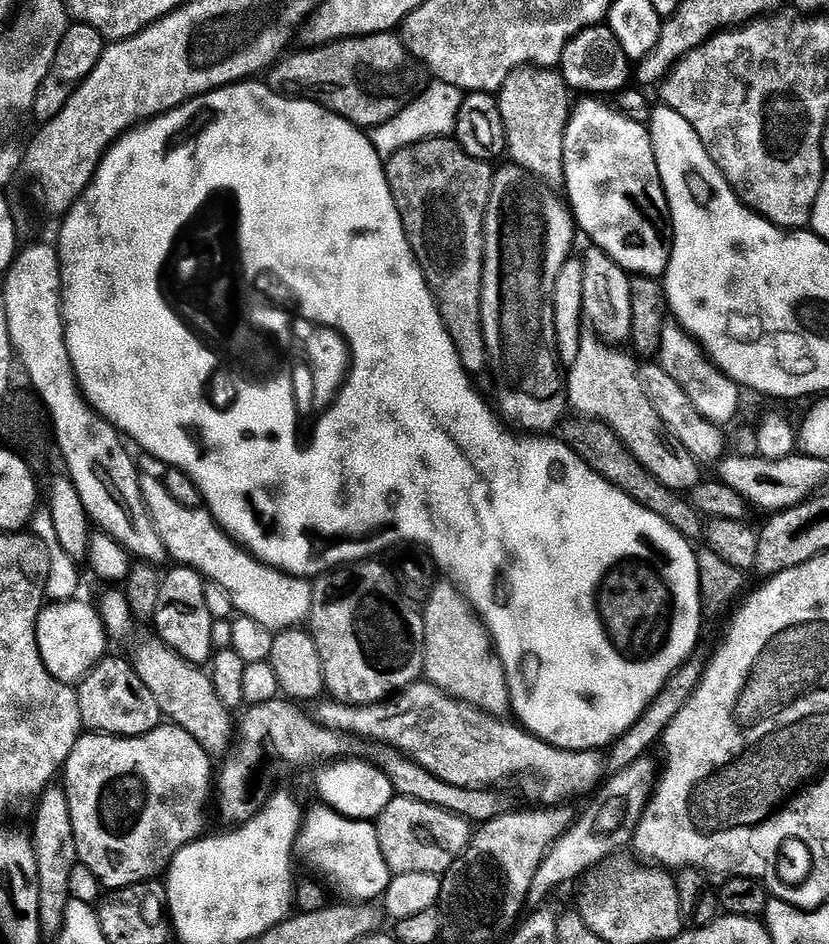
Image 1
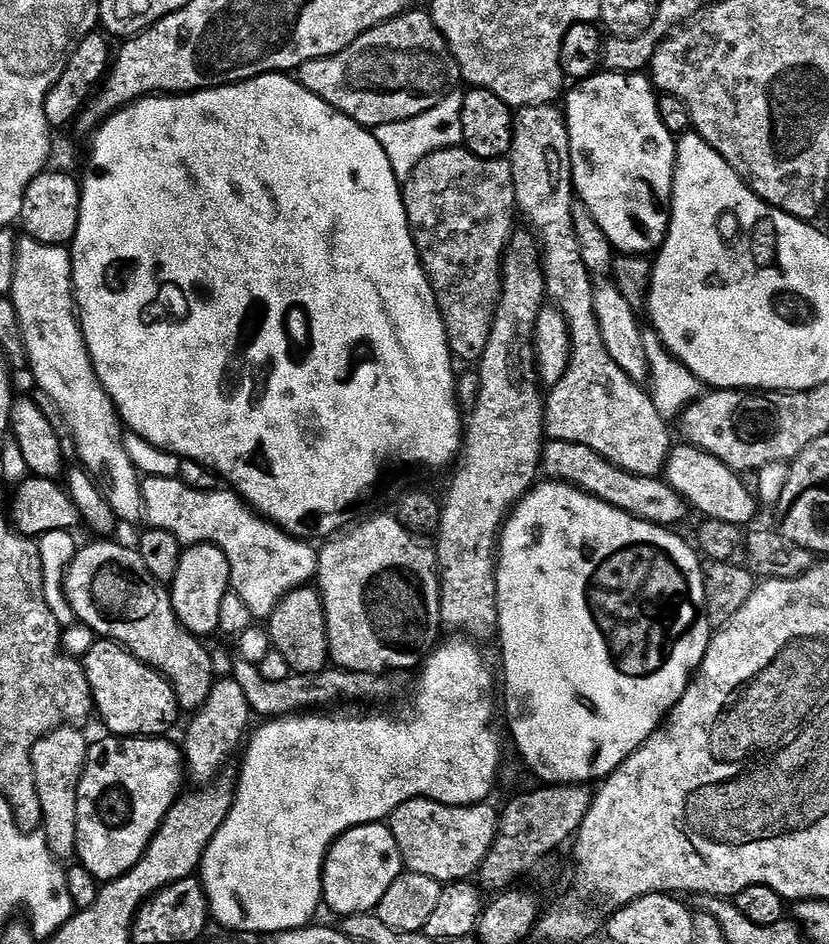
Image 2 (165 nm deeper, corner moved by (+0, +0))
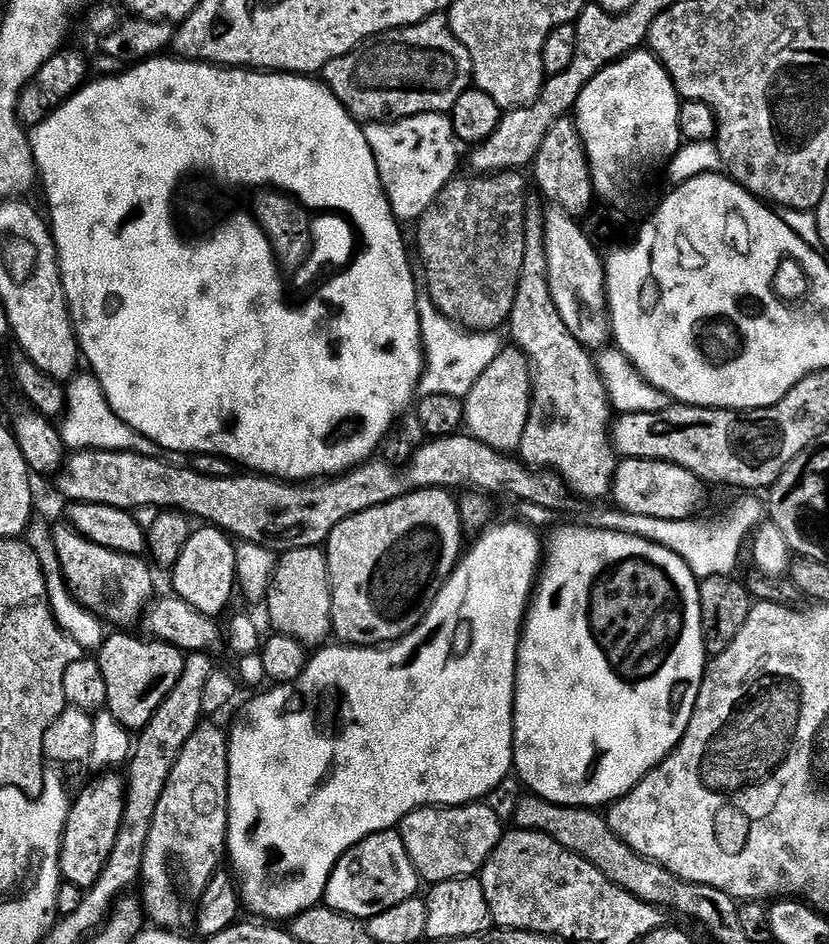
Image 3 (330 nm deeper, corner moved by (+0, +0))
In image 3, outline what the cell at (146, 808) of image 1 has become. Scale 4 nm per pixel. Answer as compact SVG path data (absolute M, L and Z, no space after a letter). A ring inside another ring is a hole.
M123 775L104 776L96 780L68 809L68 821L64 827L64 840L60 843L60 875L67 883L85 890L94 886L110 858L110 850L114 850L114 842L118 838L118 830L124 813L124 793L126 780Z

